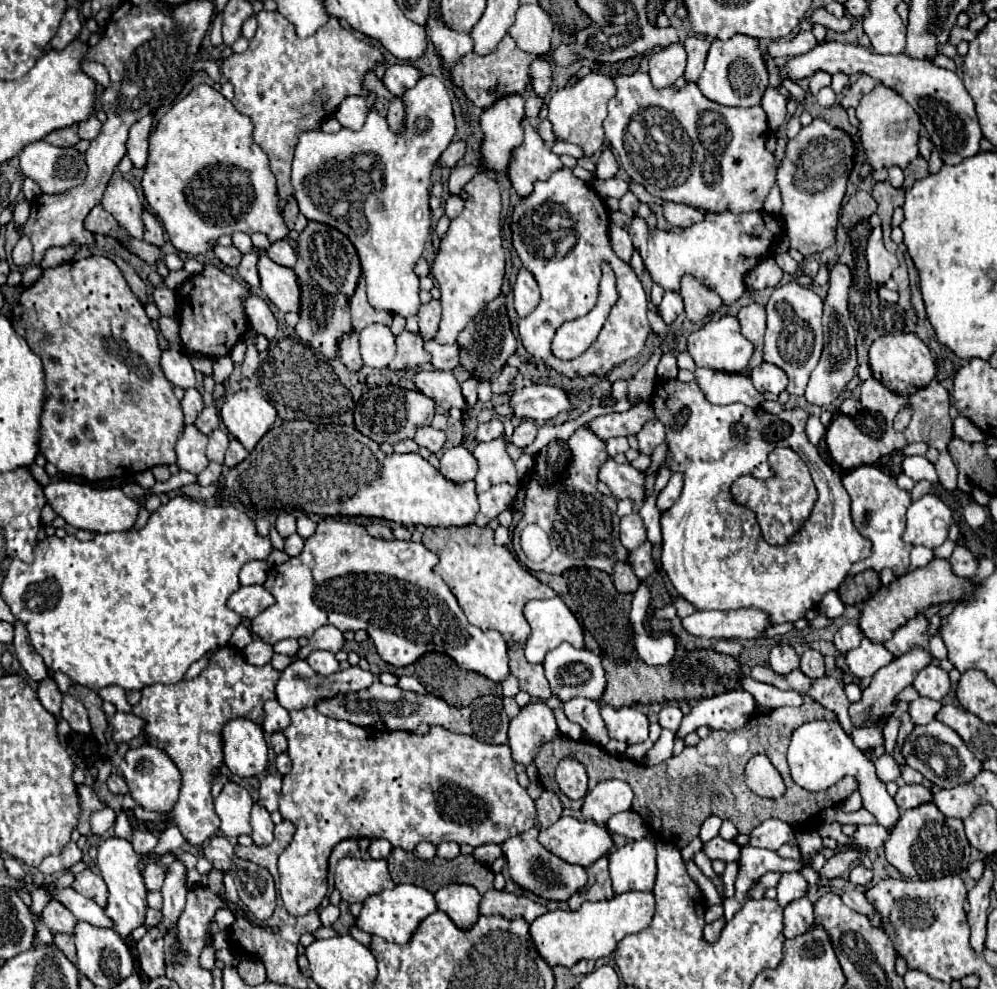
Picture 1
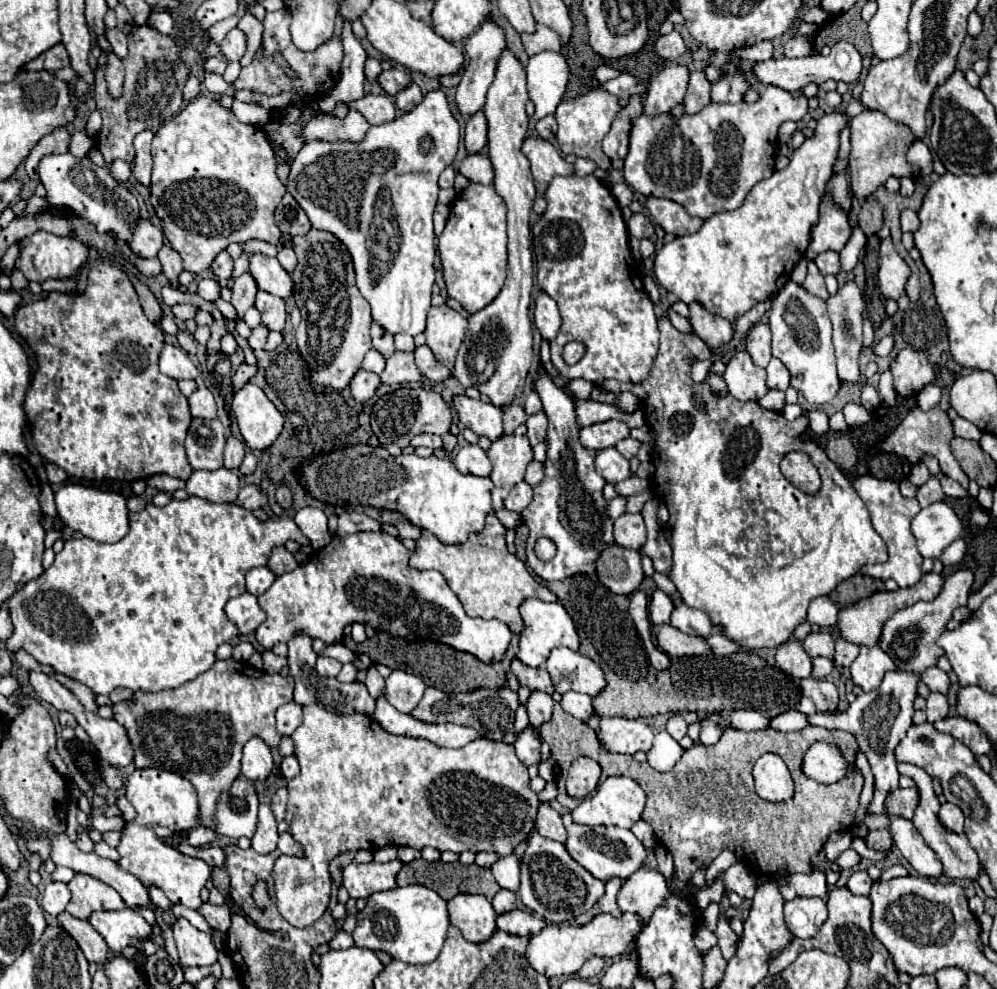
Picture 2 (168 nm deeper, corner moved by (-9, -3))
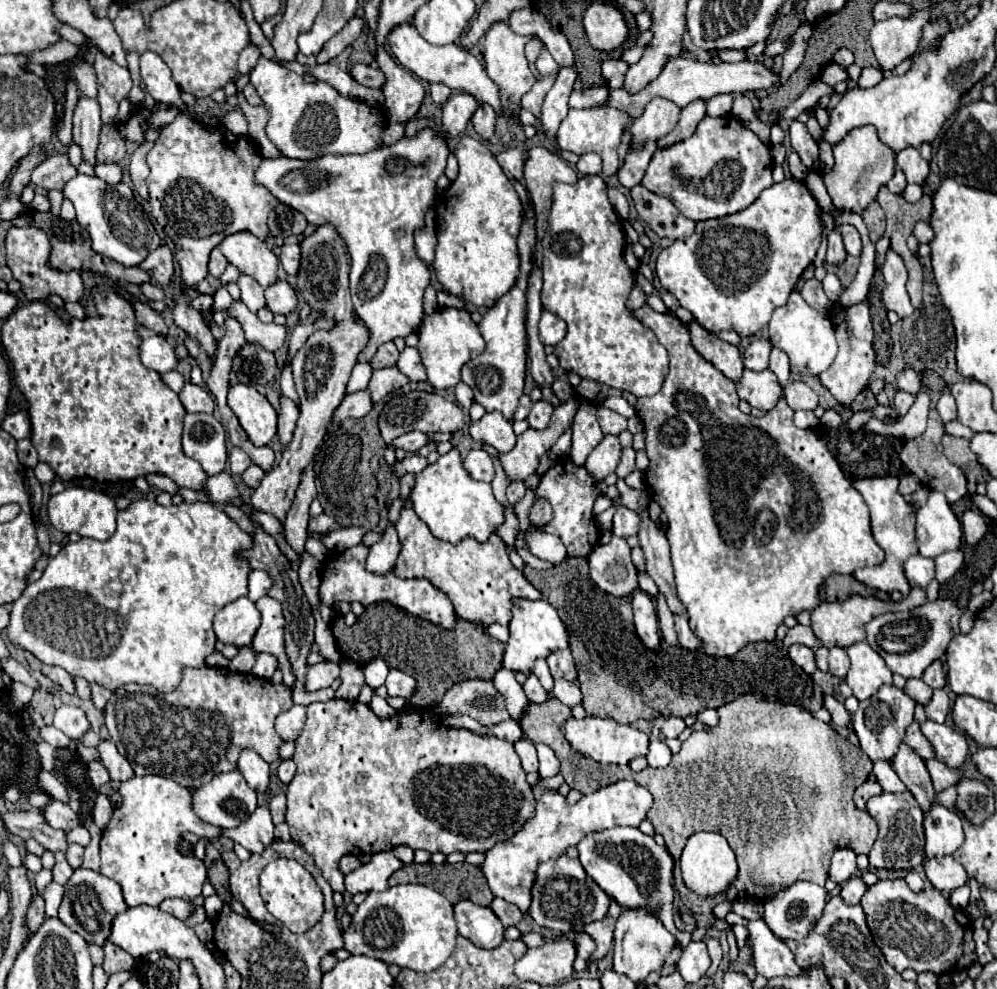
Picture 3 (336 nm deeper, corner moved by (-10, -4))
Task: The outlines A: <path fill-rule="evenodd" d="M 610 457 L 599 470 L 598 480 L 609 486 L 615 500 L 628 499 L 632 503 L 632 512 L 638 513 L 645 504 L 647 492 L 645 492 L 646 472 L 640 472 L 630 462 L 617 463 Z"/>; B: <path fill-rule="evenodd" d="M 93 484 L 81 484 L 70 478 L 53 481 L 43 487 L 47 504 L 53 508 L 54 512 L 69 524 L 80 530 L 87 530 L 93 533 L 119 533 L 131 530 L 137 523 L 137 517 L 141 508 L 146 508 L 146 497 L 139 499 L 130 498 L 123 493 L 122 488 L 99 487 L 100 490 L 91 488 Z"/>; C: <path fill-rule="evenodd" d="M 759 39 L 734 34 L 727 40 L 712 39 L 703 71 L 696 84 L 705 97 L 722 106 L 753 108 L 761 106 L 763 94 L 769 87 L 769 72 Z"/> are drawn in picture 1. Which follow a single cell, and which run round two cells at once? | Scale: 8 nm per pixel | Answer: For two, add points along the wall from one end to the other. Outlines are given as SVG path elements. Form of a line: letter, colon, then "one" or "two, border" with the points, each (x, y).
A: one
B: one
C: one

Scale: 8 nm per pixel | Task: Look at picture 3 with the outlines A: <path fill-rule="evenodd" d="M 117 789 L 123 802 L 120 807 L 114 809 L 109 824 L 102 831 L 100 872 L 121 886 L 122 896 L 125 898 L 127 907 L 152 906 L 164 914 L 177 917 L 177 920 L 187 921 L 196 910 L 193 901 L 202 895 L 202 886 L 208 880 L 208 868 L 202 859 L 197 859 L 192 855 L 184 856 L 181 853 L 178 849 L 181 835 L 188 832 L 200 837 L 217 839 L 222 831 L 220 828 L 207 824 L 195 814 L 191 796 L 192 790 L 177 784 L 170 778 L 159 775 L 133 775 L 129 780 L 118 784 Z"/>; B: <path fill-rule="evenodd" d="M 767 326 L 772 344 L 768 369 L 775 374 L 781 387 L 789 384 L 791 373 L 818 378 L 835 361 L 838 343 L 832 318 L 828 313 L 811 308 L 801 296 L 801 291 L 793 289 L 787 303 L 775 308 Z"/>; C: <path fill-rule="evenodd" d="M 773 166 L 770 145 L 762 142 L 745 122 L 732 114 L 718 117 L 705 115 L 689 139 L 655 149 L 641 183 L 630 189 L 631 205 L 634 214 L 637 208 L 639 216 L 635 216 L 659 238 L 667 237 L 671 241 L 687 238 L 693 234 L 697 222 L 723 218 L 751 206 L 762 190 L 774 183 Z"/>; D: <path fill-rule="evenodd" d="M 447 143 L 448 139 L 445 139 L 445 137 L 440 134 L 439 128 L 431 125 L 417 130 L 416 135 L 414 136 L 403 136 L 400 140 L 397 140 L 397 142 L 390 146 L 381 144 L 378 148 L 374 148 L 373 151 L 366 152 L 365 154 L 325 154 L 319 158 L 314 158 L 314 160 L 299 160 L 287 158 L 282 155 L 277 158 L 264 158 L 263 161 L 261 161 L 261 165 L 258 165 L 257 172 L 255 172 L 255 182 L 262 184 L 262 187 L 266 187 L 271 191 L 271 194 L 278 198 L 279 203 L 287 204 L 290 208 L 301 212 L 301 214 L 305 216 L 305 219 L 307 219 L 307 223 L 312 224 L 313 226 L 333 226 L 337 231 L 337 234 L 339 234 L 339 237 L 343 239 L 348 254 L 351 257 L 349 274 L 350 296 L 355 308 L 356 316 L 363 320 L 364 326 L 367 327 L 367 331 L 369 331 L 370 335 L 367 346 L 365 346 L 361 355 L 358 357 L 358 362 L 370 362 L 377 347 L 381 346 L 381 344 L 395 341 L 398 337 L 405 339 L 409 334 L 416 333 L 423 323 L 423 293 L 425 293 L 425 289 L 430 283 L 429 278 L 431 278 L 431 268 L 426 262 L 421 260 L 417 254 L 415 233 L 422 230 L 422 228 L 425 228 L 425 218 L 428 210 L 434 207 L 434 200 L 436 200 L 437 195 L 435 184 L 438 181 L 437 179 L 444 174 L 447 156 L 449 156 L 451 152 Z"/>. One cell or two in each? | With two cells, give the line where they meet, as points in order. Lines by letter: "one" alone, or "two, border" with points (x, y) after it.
A: two, border (192, 901), (174, 897), (163, 899), (155, 906)
B: two, border (772, 347), (778, 347), (788, 357), (789, 369), (792, 372)
C: two, border (639, 183), (650, 191), (665, 196), (682, 214), (689, 217), (695, 223)
D: one

